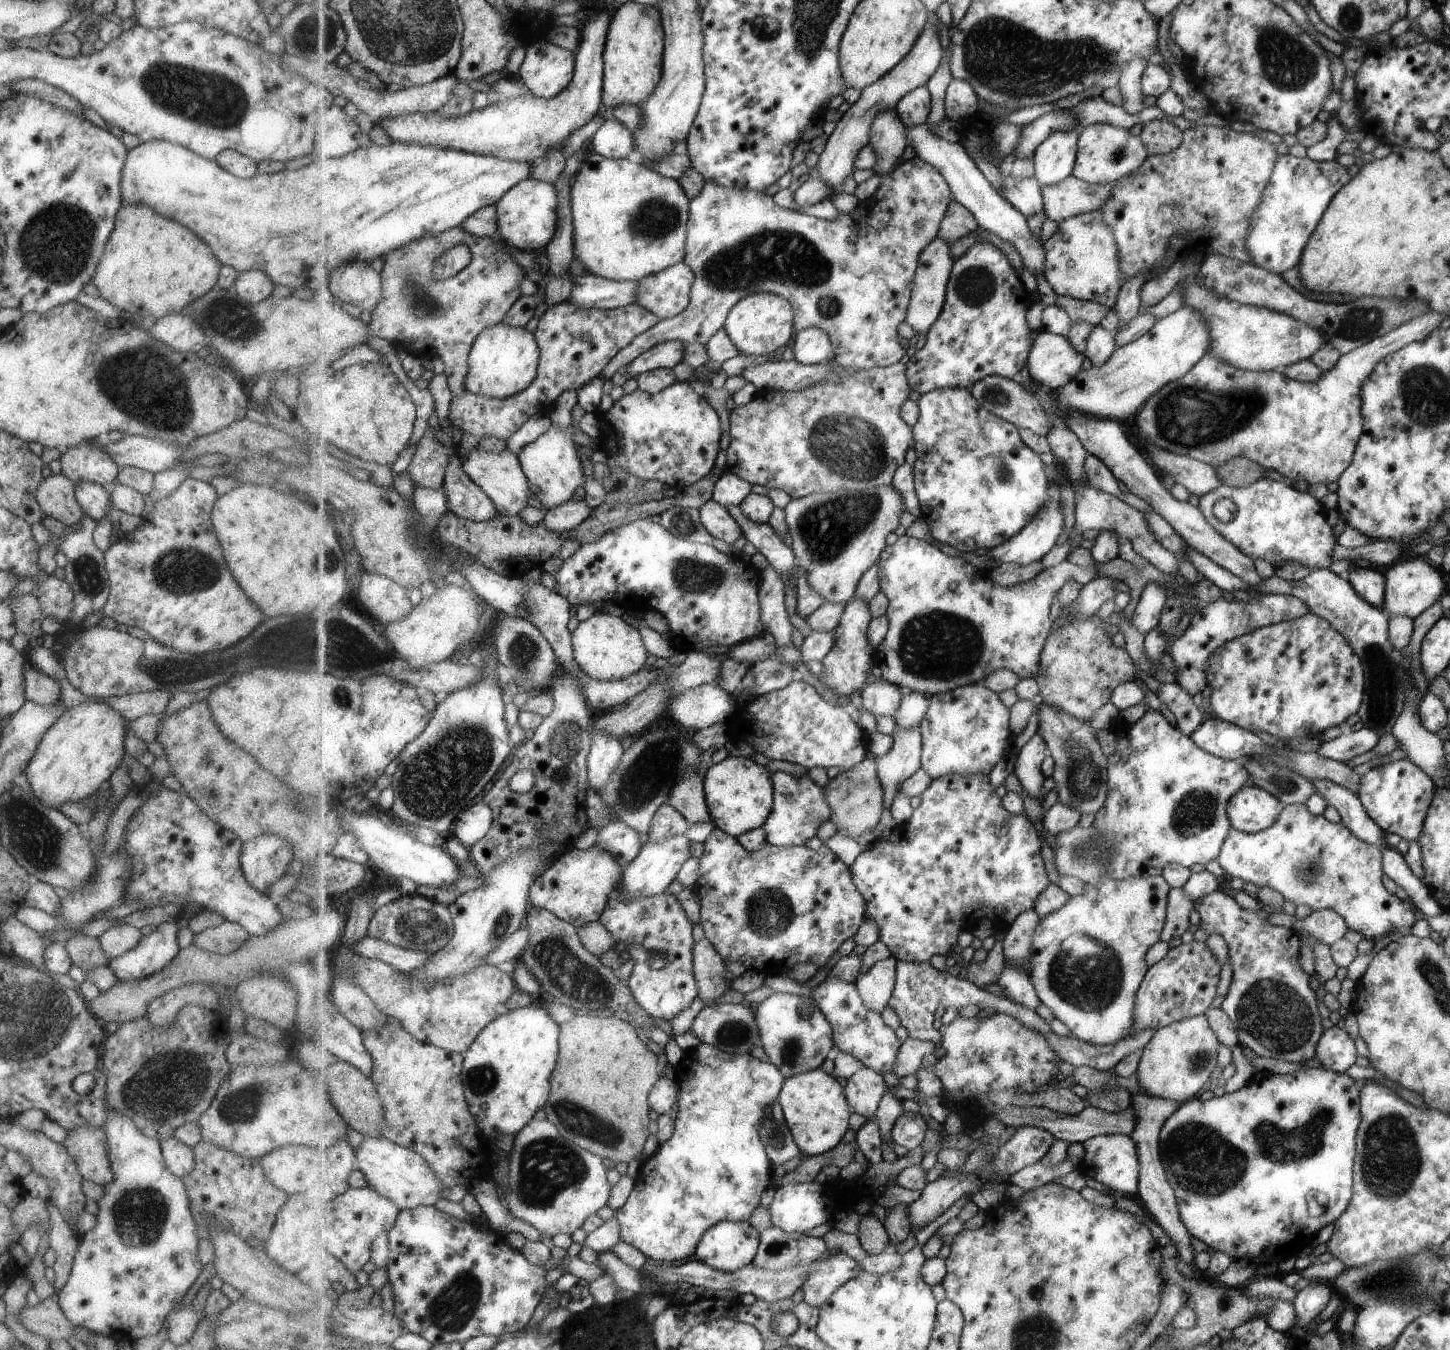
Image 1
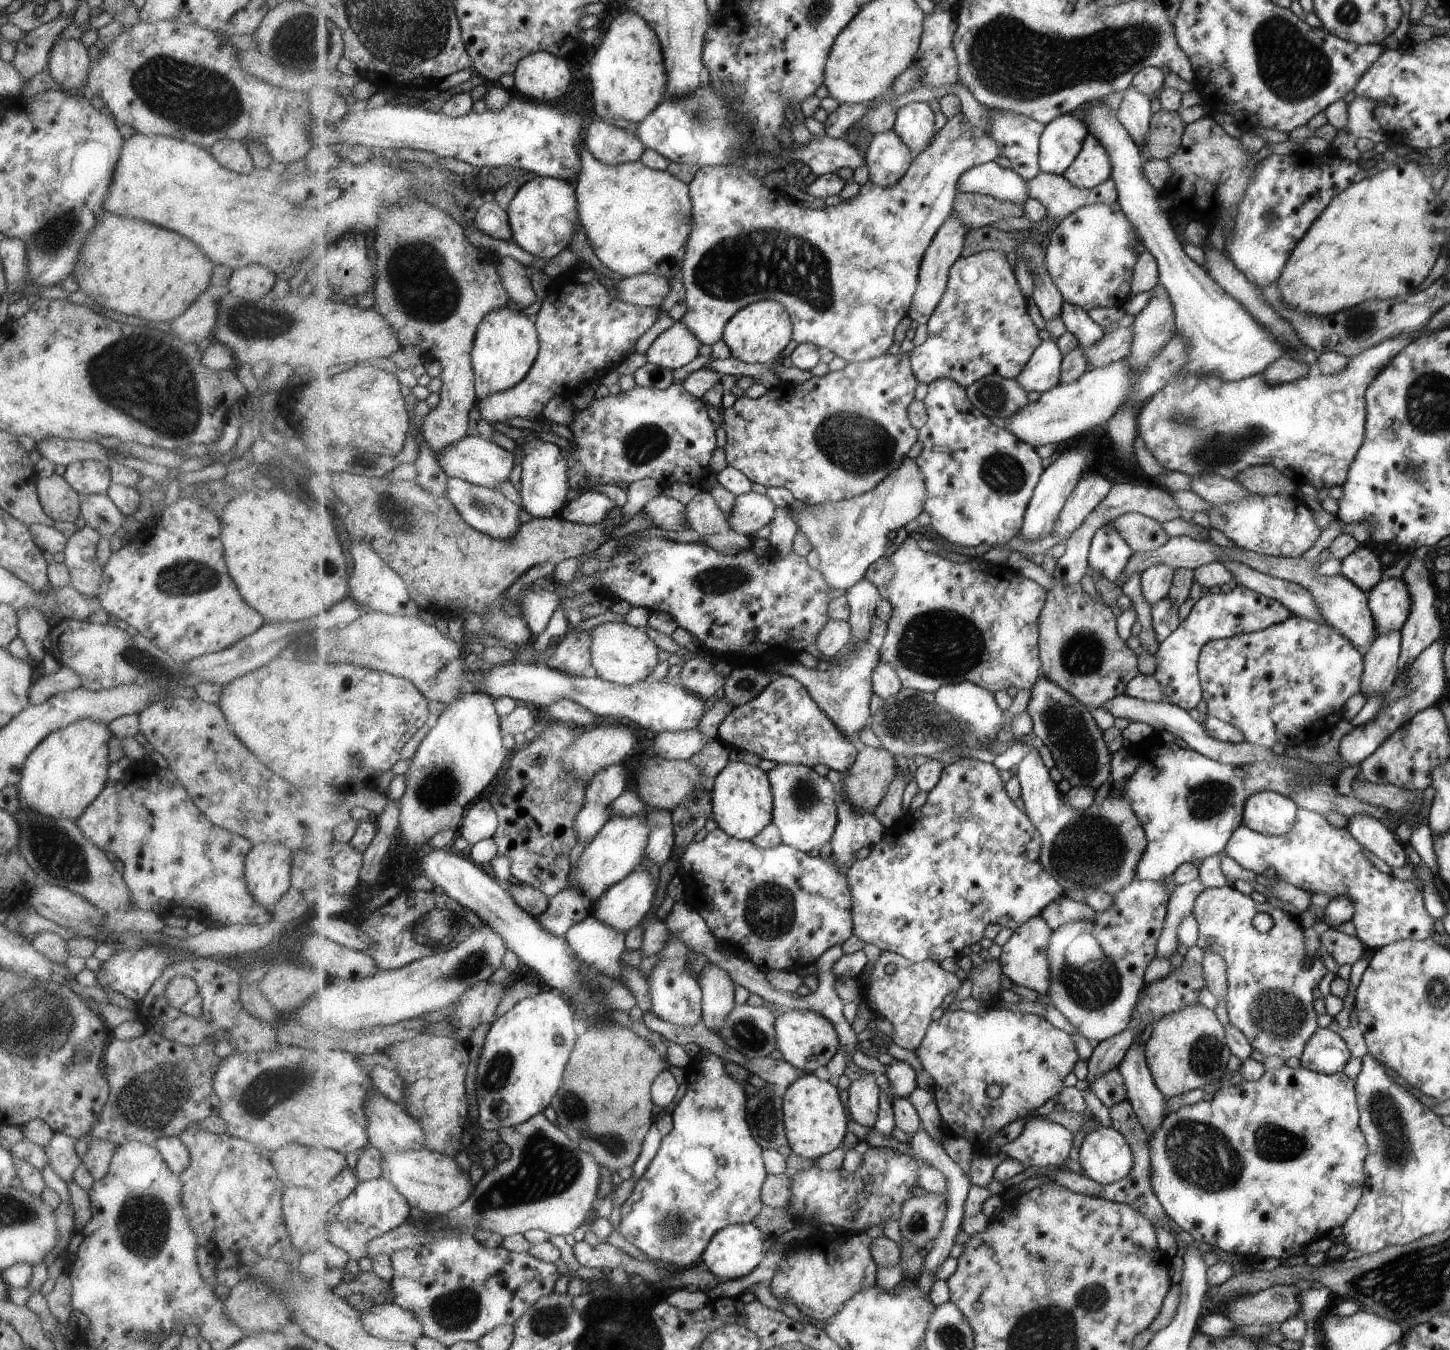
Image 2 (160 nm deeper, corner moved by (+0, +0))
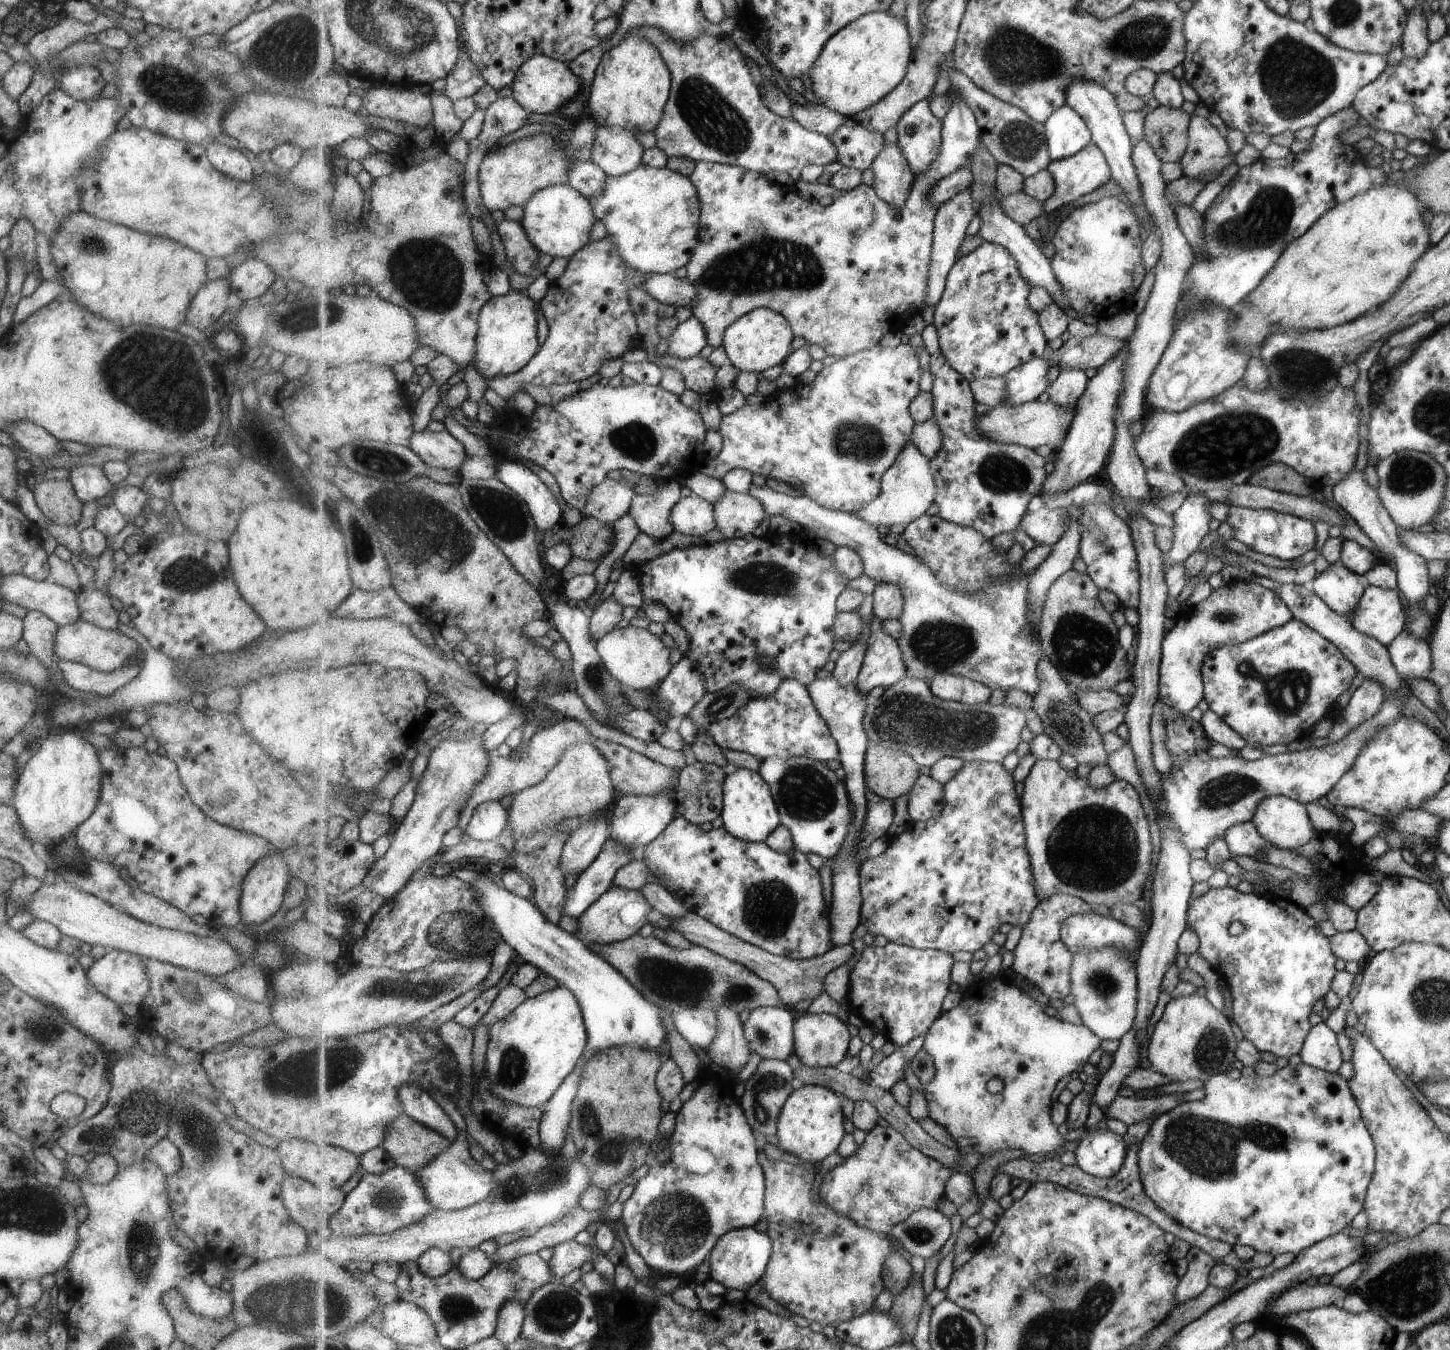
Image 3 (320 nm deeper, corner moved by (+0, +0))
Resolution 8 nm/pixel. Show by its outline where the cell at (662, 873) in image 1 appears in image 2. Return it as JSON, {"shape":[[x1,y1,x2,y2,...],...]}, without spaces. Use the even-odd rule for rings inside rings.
{"shape":[[636,870,605,892,592,914,617,932,629,932,638,928,653,907,656,887,647,870]]}

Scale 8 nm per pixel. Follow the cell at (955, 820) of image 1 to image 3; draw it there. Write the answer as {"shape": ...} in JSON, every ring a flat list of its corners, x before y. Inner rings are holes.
{"shape":[[966,761,965,766,959,771,959,774,945,785,945,806,938,817,926,821,909,822,907,830,903,834,888,840,889,845,885,852,881,853,878,857,870,858,863,862,860,870,862,895,864,896,861,916,863,924,866,925,867,932,873,936,884,936,887,942,896,942,897,944,923,950,935,949,948,952,949,954,961,951,973,953,991,941,991,938,999,932,999,928,1003,924,1009,923,1013,927,1020,927,1022,929,1030,921,1033,911,1036,910,1041,900,1036,889,1036,880,1030,854,1026,847,1026,824,1024,823,1022,795,1019,796,1017,794,1015,783,1014,774,1009,772,1000,762]]}

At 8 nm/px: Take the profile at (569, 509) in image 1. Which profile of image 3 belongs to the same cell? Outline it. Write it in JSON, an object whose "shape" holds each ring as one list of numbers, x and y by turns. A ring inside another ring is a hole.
{"shape":[[606,478,588,496,583,514,600,521,617,524,629,517,635,493,635,483,627,479]]}

